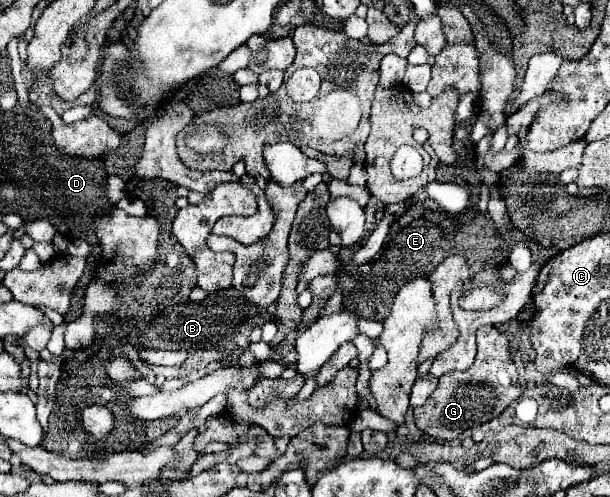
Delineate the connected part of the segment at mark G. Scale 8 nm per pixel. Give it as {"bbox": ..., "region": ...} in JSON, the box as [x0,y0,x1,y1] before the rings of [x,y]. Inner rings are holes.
{"bbox":[414,325,522,439],"region":[[[484,325],[476,331],[478,353],[470,369],[464,373],[446,373],[440,377],[436,391],[422,407],[414,407],[416,425],[436,439],[458,439],[466,429],[486,423],[498,417],[512,401],[522,397],[516,367],[508,355],[508,339],[492,325]]]}

